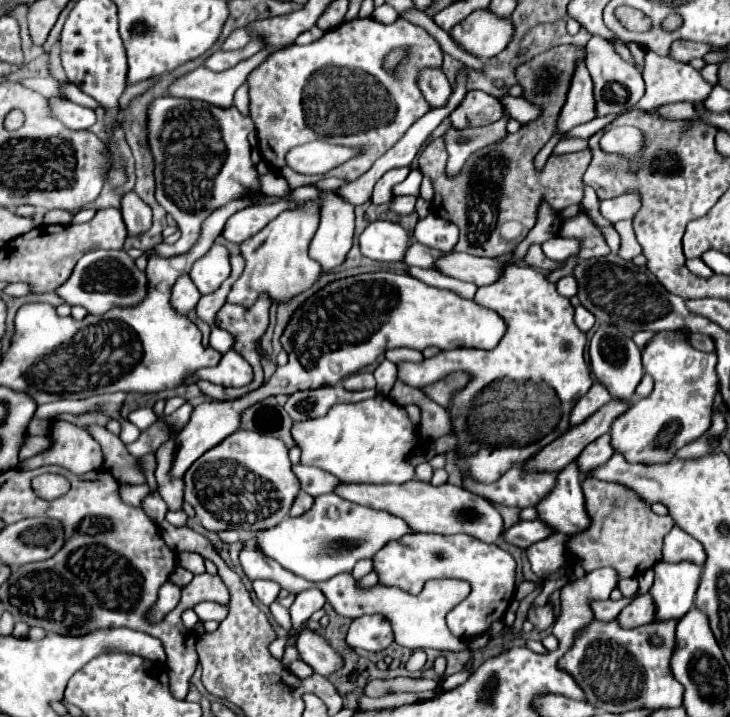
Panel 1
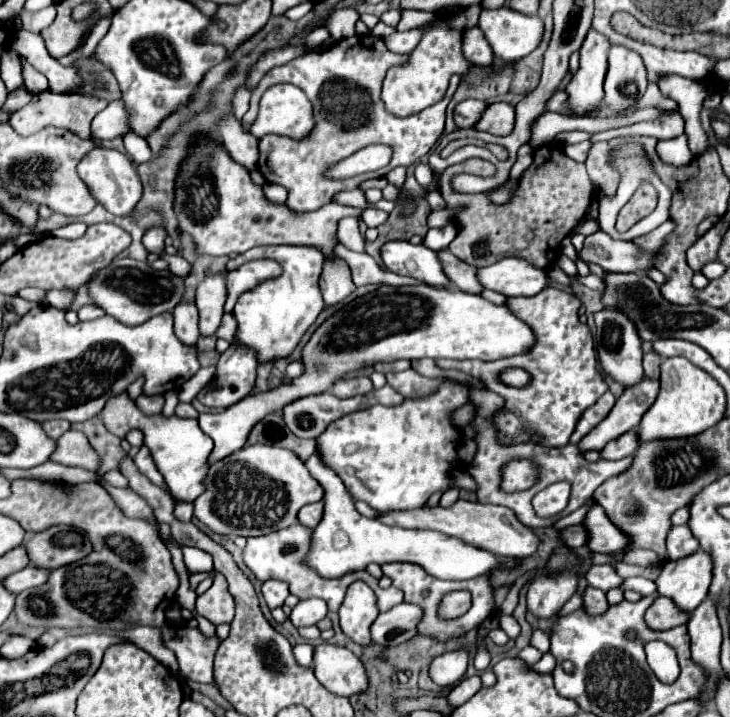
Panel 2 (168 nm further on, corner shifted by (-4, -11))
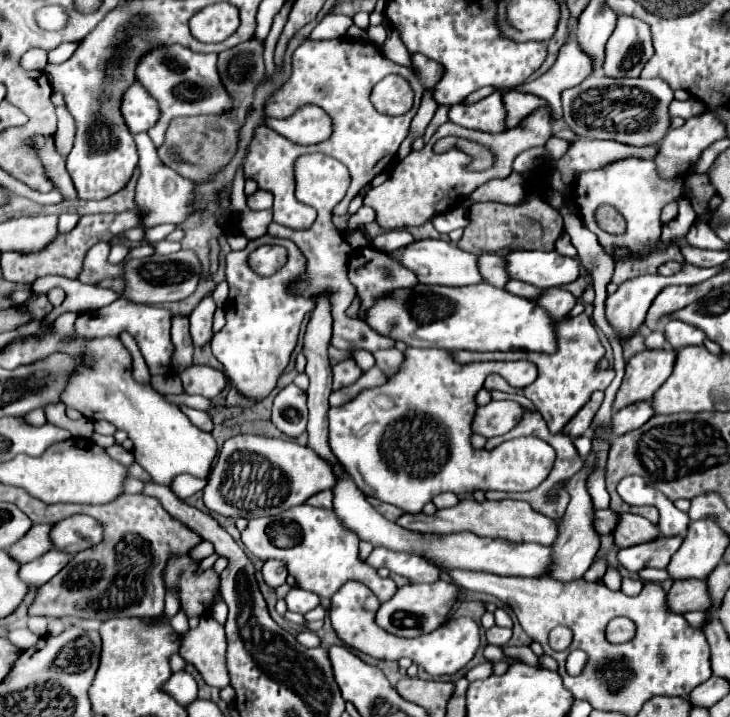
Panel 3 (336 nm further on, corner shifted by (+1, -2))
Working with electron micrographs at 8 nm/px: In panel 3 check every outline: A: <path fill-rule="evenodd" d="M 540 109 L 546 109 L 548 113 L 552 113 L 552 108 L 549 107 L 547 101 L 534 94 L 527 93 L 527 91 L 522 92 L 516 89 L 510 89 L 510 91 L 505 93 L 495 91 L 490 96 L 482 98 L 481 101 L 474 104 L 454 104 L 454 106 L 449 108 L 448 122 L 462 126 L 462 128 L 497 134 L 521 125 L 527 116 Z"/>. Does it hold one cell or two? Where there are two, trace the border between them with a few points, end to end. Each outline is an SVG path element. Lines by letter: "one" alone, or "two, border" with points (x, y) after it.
A: two, border (504, 93), (502, 102), (505, 110), (505, 124), (508, 128)

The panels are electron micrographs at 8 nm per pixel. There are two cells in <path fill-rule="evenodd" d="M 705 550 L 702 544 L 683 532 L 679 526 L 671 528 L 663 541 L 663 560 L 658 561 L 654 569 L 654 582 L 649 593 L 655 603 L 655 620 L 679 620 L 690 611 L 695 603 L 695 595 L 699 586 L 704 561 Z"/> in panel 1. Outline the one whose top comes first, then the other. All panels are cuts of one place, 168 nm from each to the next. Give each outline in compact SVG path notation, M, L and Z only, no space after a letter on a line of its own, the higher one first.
M675 525L664 536L663 560L670 563L687 560L703 567L706 554L698 540L695 540L690 534L683 532L682 528Z
M687 560L670 563L658 561L654 569L654 582L649 593L655 603L655 620L679 620L695 603L703 567Z

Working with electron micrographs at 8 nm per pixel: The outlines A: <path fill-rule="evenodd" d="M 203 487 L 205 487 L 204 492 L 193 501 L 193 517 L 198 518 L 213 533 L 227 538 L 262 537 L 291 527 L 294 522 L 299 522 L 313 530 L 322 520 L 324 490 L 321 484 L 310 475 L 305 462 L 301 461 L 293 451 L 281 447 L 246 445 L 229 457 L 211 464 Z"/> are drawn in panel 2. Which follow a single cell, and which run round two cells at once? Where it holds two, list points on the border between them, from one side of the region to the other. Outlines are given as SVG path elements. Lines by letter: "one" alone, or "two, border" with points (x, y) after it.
A: two, border (322, 500), (310, 502), (302, 506), (296, 513), (297, 521)

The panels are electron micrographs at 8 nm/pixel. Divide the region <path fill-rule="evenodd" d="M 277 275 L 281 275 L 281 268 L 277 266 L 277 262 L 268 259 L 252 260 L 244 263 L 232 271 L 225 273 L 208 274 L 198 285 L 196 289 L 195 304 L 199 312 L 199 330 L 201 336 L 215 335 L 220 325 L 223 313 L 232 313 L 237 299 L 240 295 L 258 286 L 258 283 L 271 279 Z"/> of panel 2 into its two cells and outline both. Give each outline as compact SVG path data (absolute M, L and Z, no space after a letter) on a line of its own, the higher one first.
M268 259L248 261L241 267L229 271L226 279L227 299L223 308L224 313L233 312L237 299L244 291L277 275L281 275L281 268L277 266L277 262Z
M208 274L196 289L195 304L199 312L201 336L215 335L220 325L223 308L227 299L227 274Z

